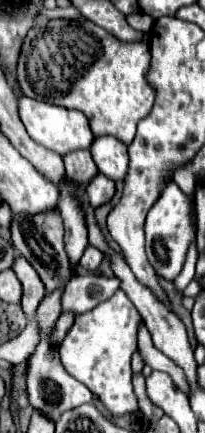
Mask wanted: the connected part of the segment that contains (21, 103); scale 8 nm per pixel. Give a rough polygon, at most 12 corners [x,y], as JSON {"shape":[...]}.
{"shape":[[17,98],[37,144],[61,156],[89,148],[93,132],[79,110]]}

